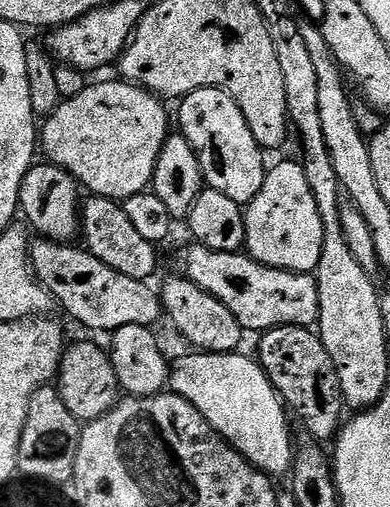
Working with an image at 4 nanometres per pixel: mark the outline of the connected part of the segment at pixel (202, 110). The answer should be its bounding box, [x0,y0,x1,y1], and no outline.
[176,89,268,205]

